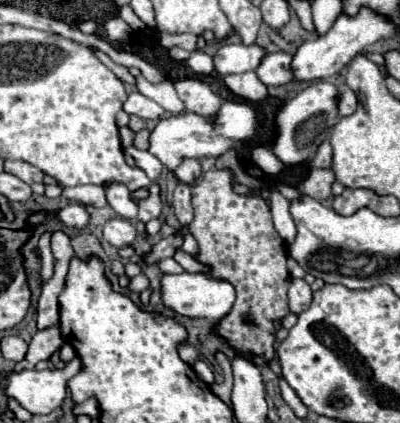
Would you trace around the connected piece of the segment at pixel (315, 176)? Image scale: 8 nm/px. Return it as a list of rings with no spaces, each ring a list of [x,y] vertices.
[[[311,168],[307,178],[301,184],[303,194],[315,198],[315,200],[325,200],[331,196],[331,184],[335,182],[335,176],[331,170],[319,170]]]

